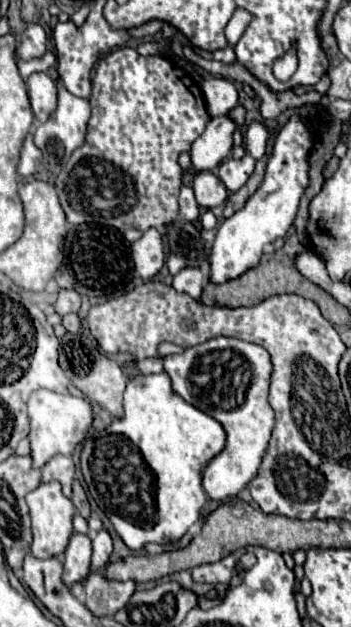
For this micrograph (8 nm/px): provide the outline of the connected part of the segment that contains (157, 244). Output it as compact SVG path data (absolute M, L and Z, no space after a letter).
M147 229L141 235L141 239L131 243L131 257L135 263L135 271L145 281L149 281L163 267L163 261L165 261L163 239L157 233L157 229Z

